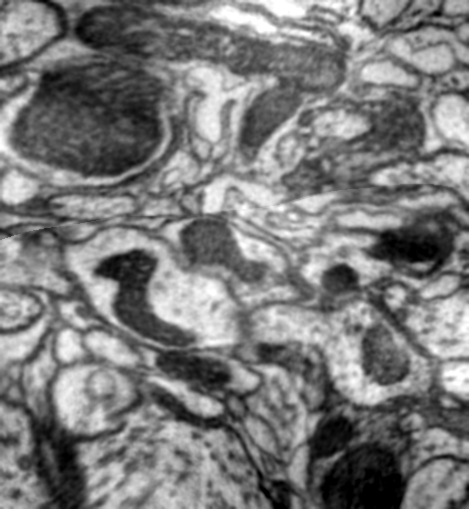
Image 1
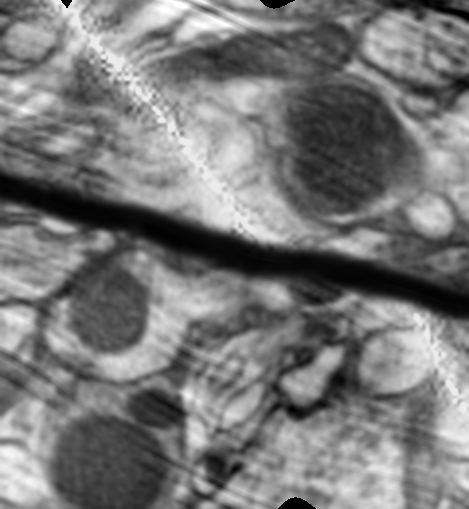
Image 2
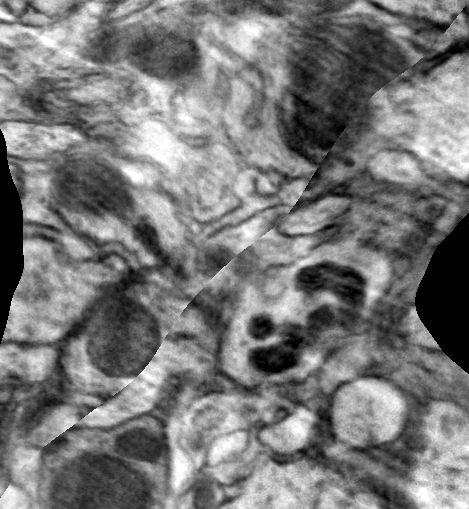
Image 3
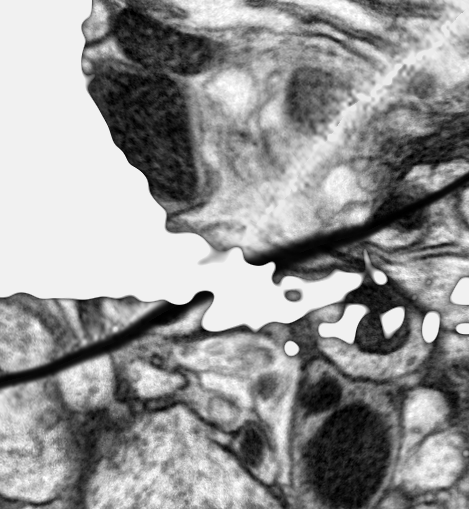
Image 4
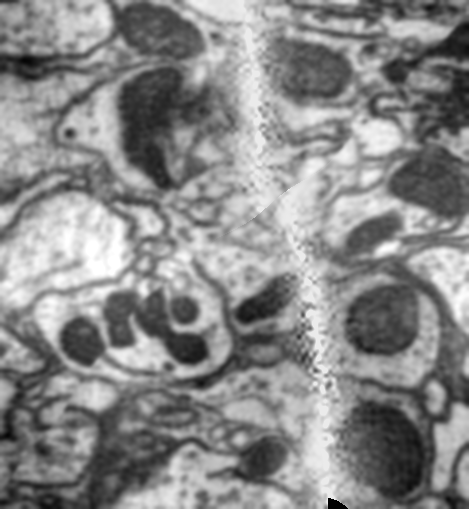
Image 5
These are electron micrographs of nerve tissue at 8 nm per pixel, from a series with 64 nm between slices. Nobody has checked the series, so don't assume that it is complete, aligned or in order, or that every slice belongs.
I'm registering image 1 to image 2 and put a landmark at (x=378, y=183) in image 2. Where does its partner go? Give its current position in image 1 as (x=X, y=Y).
(x=72, y=154)

